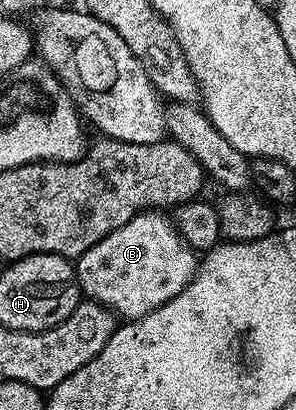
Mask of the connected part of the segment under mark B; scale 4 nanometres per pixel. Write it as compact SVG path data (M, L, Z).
M145 208L75 259L80 293L112 311L120 320L141 318L174 300L196 275L197 251L184 243L173 219L156 208Z

